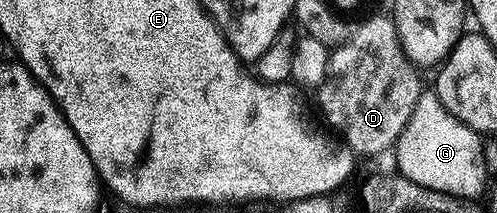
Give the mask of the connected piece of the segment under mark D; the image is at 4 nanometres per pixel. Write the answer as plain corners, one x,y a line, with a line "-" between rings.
375,16
350,33
345,44
330,53
328,74
317,90
319,104
326,120
343,137
354,153
379,154
395,144
407,124
411,112
423,91
416,67
406,58
398,41
397,28
388,16

